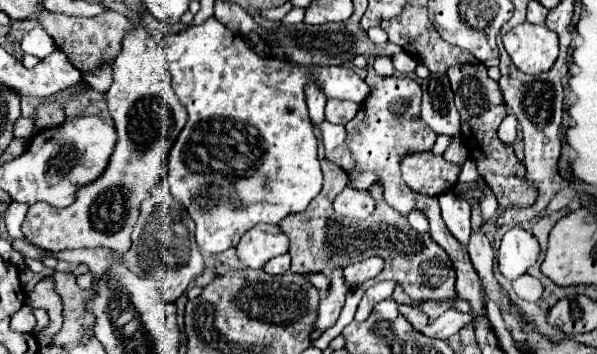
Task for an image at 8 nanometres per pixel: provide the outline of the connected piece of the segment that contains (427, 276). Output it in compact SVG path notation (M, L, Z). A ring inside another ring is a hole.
M326 159L320 163L322 163L324 185L318 197L314 197L314 201L308 205L308 221L306 221L306 211L302 211L298 215L288 215L280 223L280 229L290 239L288 253L292 257L292 271L300 275L332 273L338 267L344 269L356 261L364 261L368 257L378 255L384 259L384 268L374 279L362 285L363 290L377 282L390 280L402 285L404 293L414 303L454 301L458 297L454 289L456 273L454 273L450 257L446 257L446 251L428 233L414 231L402 215L398 215L392 207L388 207L380 187L372 191L378 207L368 219L362 219L362 221L340 219L332 209L332 201L334 201L334 195L346 187L348 177L342 169L338 169L334 163ZM308 239L310 239L310 247L308 247Z

